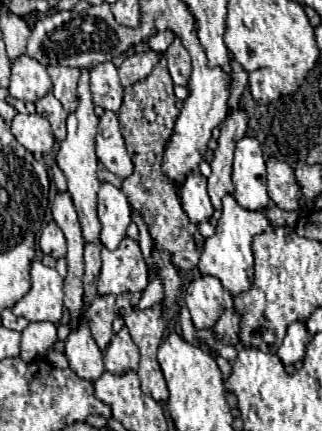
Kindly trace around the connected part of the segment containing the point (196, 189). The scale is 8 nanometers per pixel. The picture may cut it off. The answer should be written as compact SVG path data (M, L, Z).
M193 172L185 178L179 190L179 198L185 214L193 224L201 224L211 218L213 206L207 196L207 178L203 178L199 172Z

